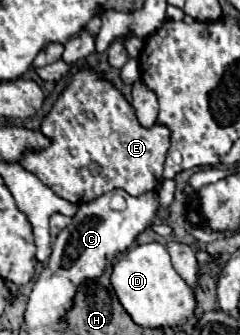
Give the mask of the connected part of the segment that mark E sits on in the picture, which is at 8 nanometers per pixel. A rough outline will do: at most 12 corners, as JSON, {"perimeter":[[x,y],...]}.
{"perimeter":[[89,65],[19,163],[75,205],[155,189],[171,147]]}

